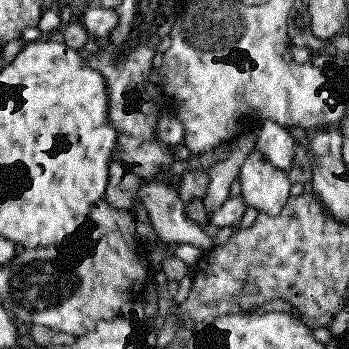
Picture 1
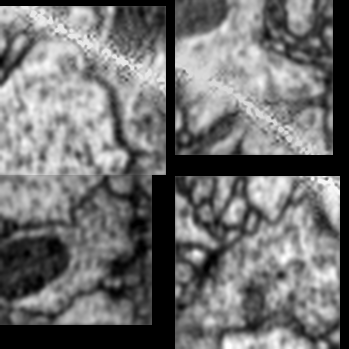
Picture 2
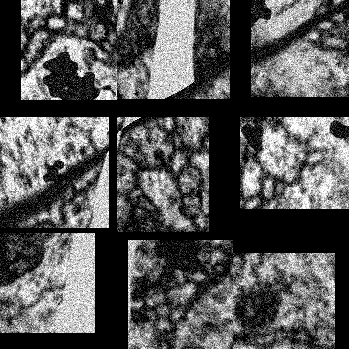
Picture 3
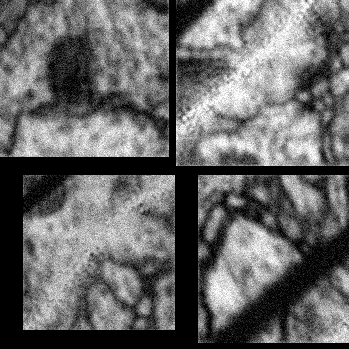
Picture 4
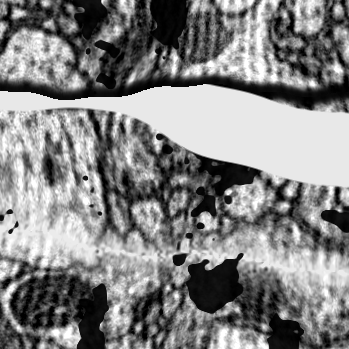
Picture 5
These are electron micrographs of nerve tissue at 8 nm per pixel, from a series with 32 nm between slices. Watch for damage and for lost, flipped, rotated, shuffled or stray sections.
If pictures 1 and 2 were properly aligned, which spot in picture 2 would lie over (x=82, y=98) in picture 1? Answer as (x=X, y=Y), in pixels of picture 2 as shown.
(x=91, y=115)

